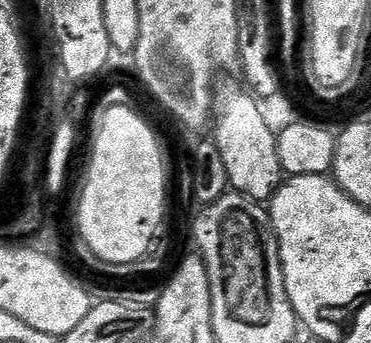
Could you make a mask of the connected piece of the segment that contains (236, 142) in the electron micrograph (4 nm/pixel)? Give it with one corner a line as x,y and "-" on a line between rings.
229,92
222,98
221,108
219,104
215,112
215,143
223,158
223,166
227,166
229,188
252,200
269,202
283,183
277,133
271,131
265,117
259,114
257,100
245,92

